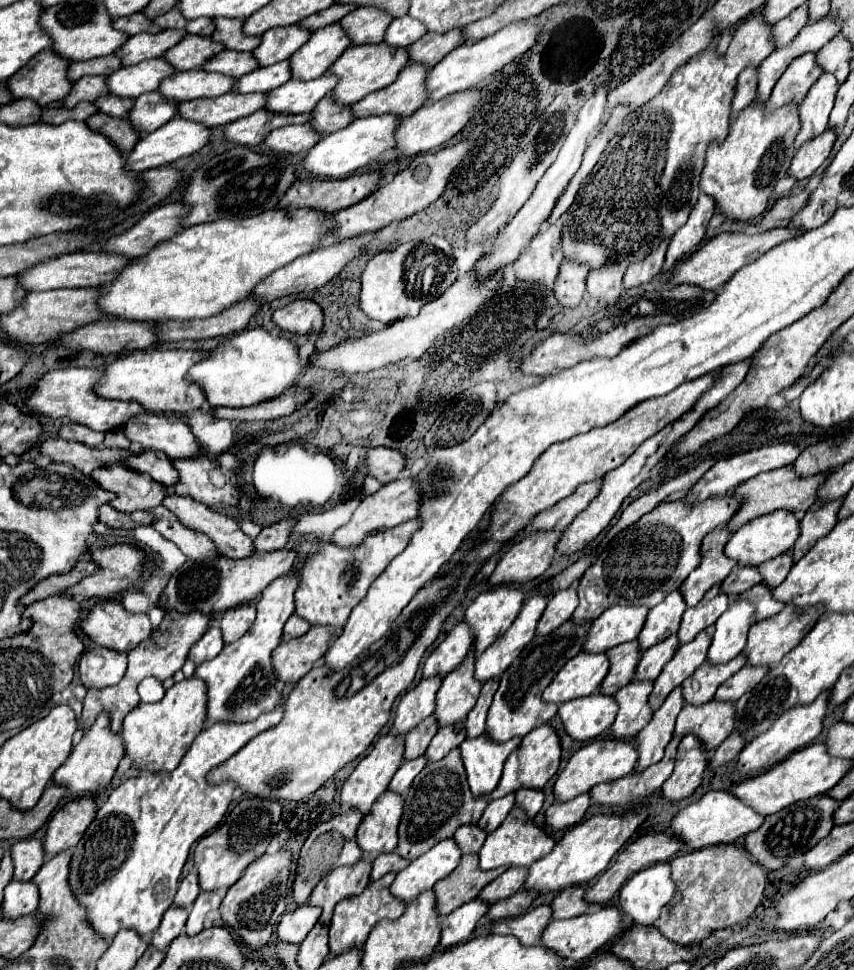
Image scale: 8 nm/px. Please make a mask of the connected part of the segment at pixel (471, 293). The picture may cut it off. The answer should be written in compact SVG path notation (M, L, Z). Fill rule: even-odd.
M468 271L466 275L458 277L454 281L454 285L450 289L446 289L438 299L426 303L416 317L402 317L400 321L394 321L386 329L380 329L380 331L368 333L368 335L356 337L352 341L342 341L336 347L332 347L330 351L314 353L310 357L310 363L314 367L336 371L336 373L368 373L368 371L374 371L374 369L380 369L380 367L386 367L386 365L404 371L404 367L410 361L418 359L424 351L428 351L428 347L434 345L434 341L436 341L438 335L450 331L456 325L460 325L466 319L470 319L478 311L478 307L488 297L492 297L494 293L494 290L486 289L482 283L478 283L478 277L474 277ZM398 363L402 363L402 365L394 367Z

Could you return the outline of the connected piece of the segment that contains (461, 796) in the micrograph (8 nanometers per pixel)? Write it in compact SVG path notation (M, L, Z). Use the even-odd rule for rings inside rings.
M452 749L444 759L430 761L424 767L424 773L416 775L416 781L412 781L412 789L404 793L404 801L406 805L404 805L404 817L398 829L400 841L396 851L404 859L412 861L422 853L426 853L428 849L432 849L436 843L450 839L460 825L478 823L490 797L488 795L472 797L460 751Z

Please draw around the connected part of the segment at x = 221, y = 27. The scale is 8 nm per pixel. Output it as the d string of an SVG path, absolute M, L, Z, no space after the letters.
M220 17L220 21L216 21L216 31L212 33L212 39L224 43L226 49L254 51L260 45L262 37L244 35L242 25L244 25L244 21L228 21L228 19Z

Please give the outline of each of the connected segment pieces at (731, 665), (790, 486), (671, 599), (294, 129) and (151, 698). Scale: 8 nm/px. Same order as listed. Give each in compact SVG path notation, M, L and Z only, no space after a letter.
M740 653L740 657L734 657L732 661L728 661L728 665L712 665L710 661L704 661L684 683L682 683L682 691L684 691L684 701L692 703L692 705L702 705L706 701L710 701L716 693L716 689L728 679L732 677L738 669L742 669L746 665L746 653Z
M790 465L786 467L780 467L780 469L774 469L774 471L766 471L766 473L760 473L758 477L742 483L736 487L736 497L744 497L746 501L742 503L742 507L738 509L738 513L728 521L728 529L730 531L736 531L740 525L752 521L754 517L760 517L764 513L772 513L776 509L790 509L794 513L798 513L798 519L818 501L818 487L826 481L826 477L832 473L830 471L824 471L820 475L812 475L812 477L800 477Z
M674 589L662 603L658 603L656 607L650 609L644 629L638 637L640 649L646 651L648 647L652 647L652 645L668 639L672 633L676 633L684 611L686 611L684 597L682 597L680 589Z
M286 125L280 129L274 129L266 139L264 145L270 151L276 153L300 153L300 151L308 151L312 149L312 145L316 145L316 141L320 141L320 133L316 133L316 129L310 129L310 125Z
M144 679L144 681L140 681L140 685L138 685L138 695L140 695L140 701L142 703L156 703L156 701L160 701L162 697L164 697L164 687L162 687L162 683L160 681L156 681L156 679Z

